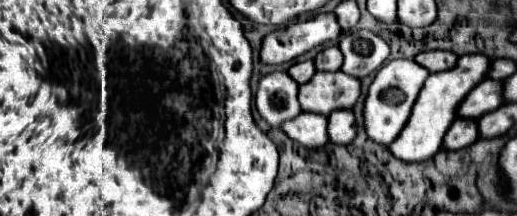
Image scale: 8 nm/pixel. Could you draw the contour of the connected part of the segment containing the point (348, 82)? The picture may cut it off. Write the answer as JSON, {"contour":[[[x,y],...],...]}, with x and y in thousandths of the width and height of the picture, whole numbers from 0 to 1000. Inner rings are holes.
{"contour":[[[660,324],[644,343],[609,333],[594,389],[578,398],[578,481],[586,519],[636,537],[644,509],[675,509],[698,435],[698,380]]]}

